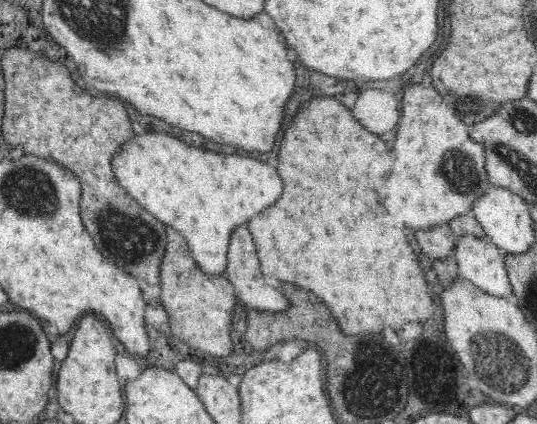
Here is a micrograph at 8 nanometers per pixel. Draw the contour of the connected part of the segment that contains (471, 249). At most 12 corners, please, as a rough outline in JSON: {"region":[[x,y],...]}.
{"region":[[456,238],[459,277],[514,300],[504,254],[488,238]]}

